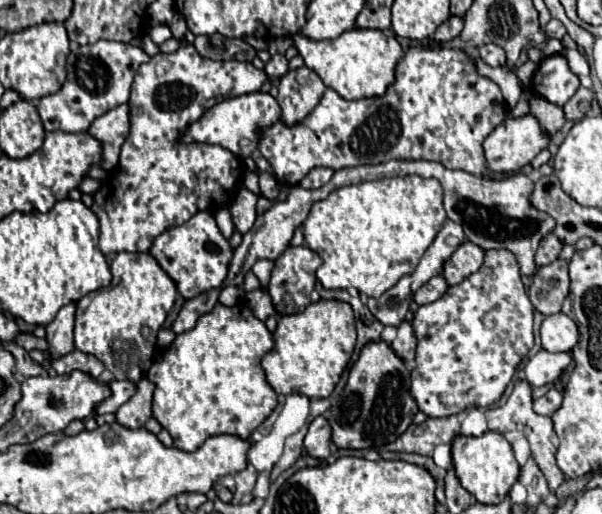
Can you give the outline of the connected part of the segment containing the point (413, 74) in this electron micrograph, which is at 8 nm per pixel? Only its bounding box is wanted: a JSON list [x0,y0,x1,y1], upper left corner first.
[258,47,506,185]

